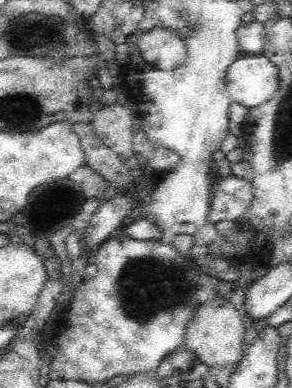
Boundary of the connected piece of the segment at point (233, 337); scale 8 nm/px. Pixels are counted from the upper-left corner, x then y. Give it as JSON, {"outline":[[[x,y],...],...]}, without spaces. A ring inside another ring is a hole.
{"outline":[[[217,293],[212,299],[206,299],[194,309],[193,317],[186,327],[183,348],[193,352],[211,371],[234,369],[243,357],[243,338],[247,332],[243,316],[242,310],[236,309],[230,298],[223,298]]]}

